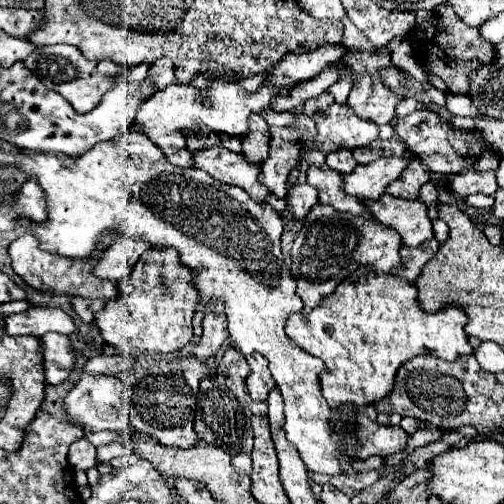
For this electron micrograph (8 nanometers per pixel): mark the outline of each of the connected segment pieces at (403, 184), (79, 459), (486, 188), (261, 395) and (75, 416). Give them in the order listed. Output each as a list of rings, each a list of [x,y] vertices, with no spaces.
[[[418,157],[412,159],[412,163],[404,169],[404,173],[388,185],[386,193],[394,197],[404,197],[404,199],[418,199],[420,187],[430,179],[428,169],[424,169],[422,161]]]
[[[86,437],[74,441],[68,451],[68,463],[72,465],[72,469],[82,469],[82,471],[96,467],[98,465],[96,447]]]
[[[468,169],[464,173],[458,173],[450,179],[450,187],[466,197],[470,193],[484,193],[484,195],[494,195],[498,189],[496,183],[496,171],[476,171],[476,169]]]
[[[258,354],[248,355],[248,365],[250,365],[250,375],[246,377],[246,387],[252,399],[266,401],[270,389],[274,387],[274,377],[270,373],[270,363]]]
[[[82,377],[76,387],[66,395],[64,407],[68,411],[68,419],[80,427],[88,427],[92,431],[104,431],[104,429],[132,429],[128,413],[124,409],[122,401],[124,383],[120,377]]]

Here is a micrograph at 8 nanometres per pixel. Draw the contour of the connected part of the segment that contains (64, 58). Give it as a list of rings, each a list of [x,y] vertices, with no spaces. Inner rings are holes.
[[[44,45],[32,51],[26,59],[24,65],[38,75],[38,79],[52,91],[60,93],[64,99],[70,101],[70,105],[78,113],[88,113],[92,111],[102,93],[106,93],[110,87],[114,87],[118,81],[126,81],[128,69],[122,65],[116,65],[112,61],[88,61],[74,45]]]

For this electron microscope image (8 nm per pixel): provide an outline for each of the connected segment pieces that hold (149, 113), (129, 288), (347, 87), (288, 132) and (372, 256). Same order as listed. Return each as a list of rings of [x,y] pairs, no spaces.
[[[212,79],[204,89],[198,89],[194,85],[180,85],[180,83],[172,83],[168,87],[164,87],[162,91],[154,93],[148,101],[144,101],[138,109],[138,115],[136,115],[136,129],[142,129],[158,147],[162,147],[162,151],[166,155],[174,153],[176,149],[182,149],[186,147],[186,129],[192,129],[196,127],[196,119],[202,121],[208,129],[220,133],[220,135],[242,135],[244,133],[244,121],[252,115],[252,113],[266,113],[270,109],[270,101],[278,95],[288,95],[292,91],[292,87],[296,85],[290,85],[290,87],[280,87],[280,85],[268,85],[266,81],[254,91],[246,91],[240,83],[230,83],[230,81],[224,81],[224,79]]]
[[[148,249],[136,263],[136,267],[130,271],[128,277],[120,283],[118,299],[112,299],[106,303],[102,311],[94,315],[94,321],[104,337],[106,343],[115,347],[114,355],[124,357],[137,357],[148,355],[154,359],[186,359],[194,357],[192,352],[192,317],[196,311],[196,305],[200,303],[198,289],[192,285],[192,269],[186,265],[180,265],[180,257],[176,257],[174,249]]]
[[[336,61],[336,69],[340,73],[338,81],[328,89],[328,93],[332,93],[332,97],[336,99],[336,103],[346,103],[348,99],[348,93],[352,88],[352,77],[350,73],[346,71],[346,65],[342,61]]]
[[[270,127],[270,155],[262,163],[260,181],[280,199],[288,193],[288,173],[298,167],[302,151],[300,141],[296,141],[296,133],[298,131],[292,127]]]
[[[316,205],[306,217],[304,227],[294,239],[292,245],[292,275],[298,285],[298,295],[304,301],[304,311],[308,313],[316,307],[326,295],[330,295],[340,283],[340,275],[348,273],[346,265],[362,263],[372,265],[376,273],[388,275],[394,269],[402,267],[400,259],[400,235],[386,225],[380,225],[376,219],[356,217],[350,213],[340,213],[332,205]]]

